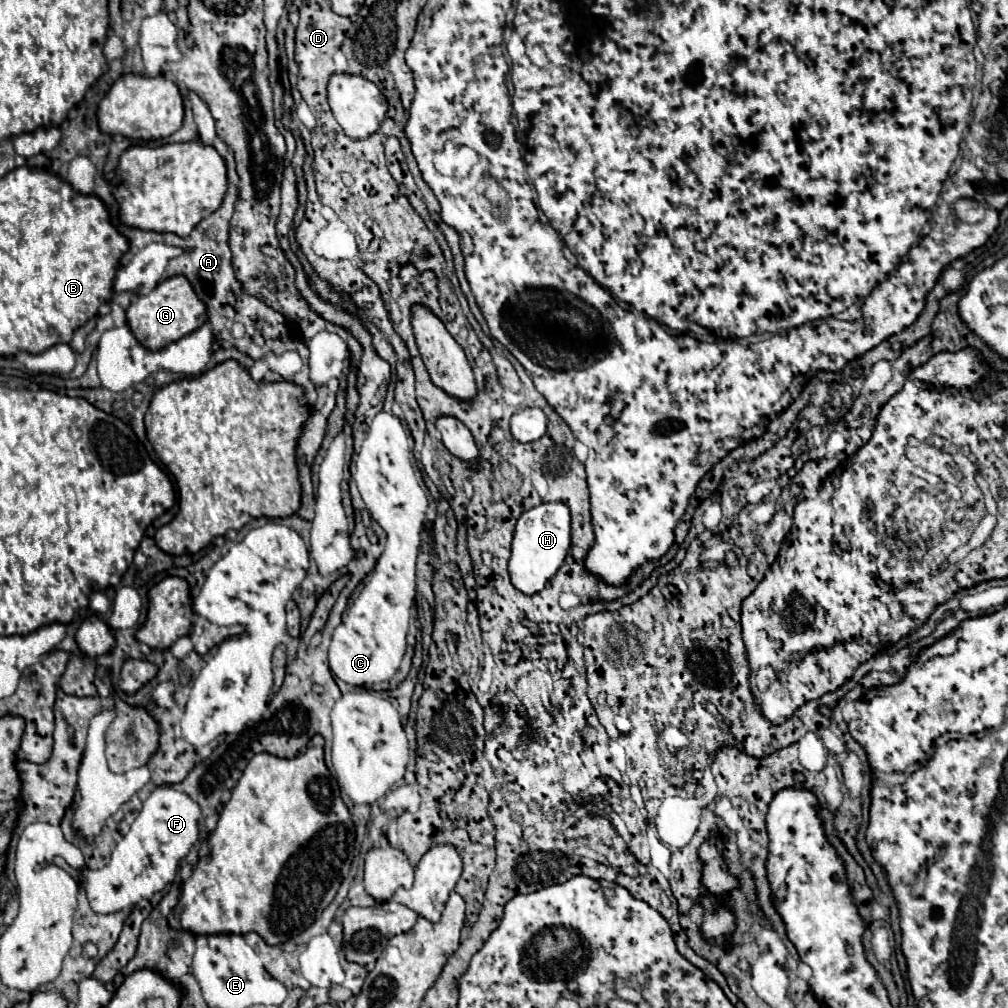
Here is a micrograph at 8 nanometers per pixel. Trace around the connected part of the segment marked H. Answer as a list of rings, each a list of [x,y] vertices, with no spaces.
[[[545,502],[521,514],[515,526],[513,542],[511,542],[511,558],[509,558],[509,576],[511,584],[533,596],[545,588],[545,582],[561,568],[571,546],[571,514],[563,502]]]

